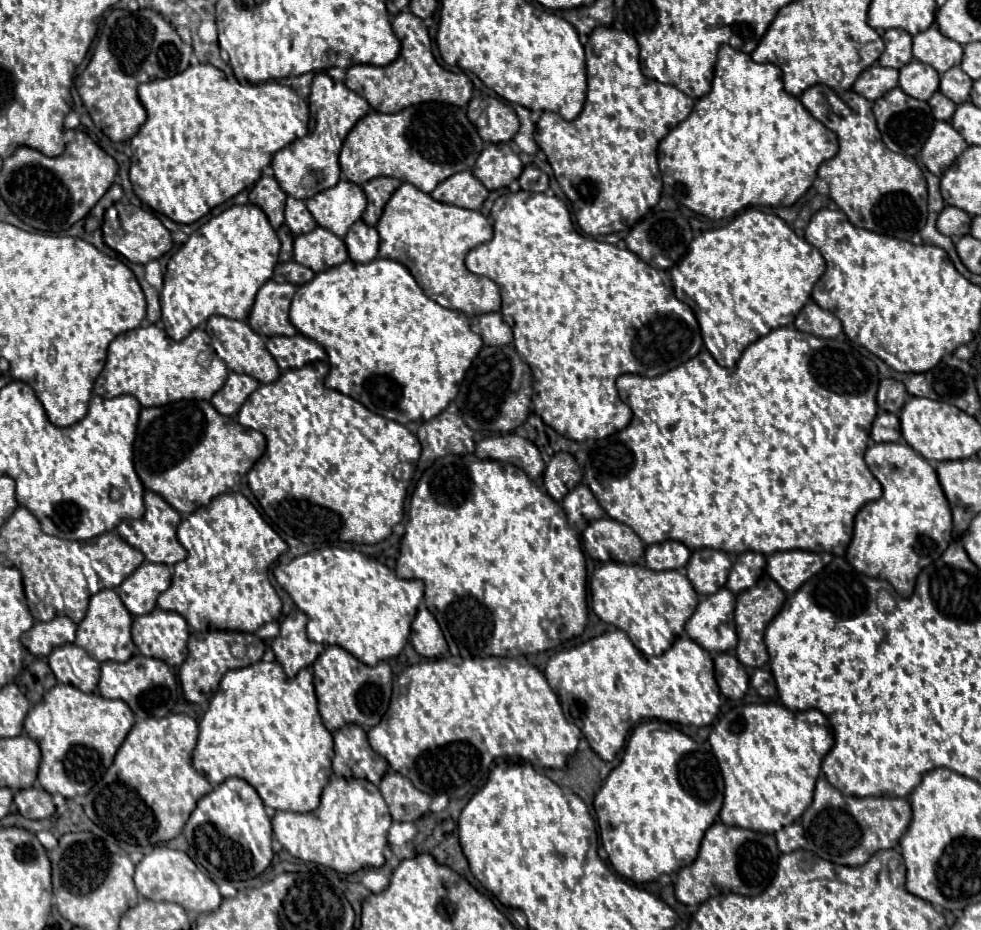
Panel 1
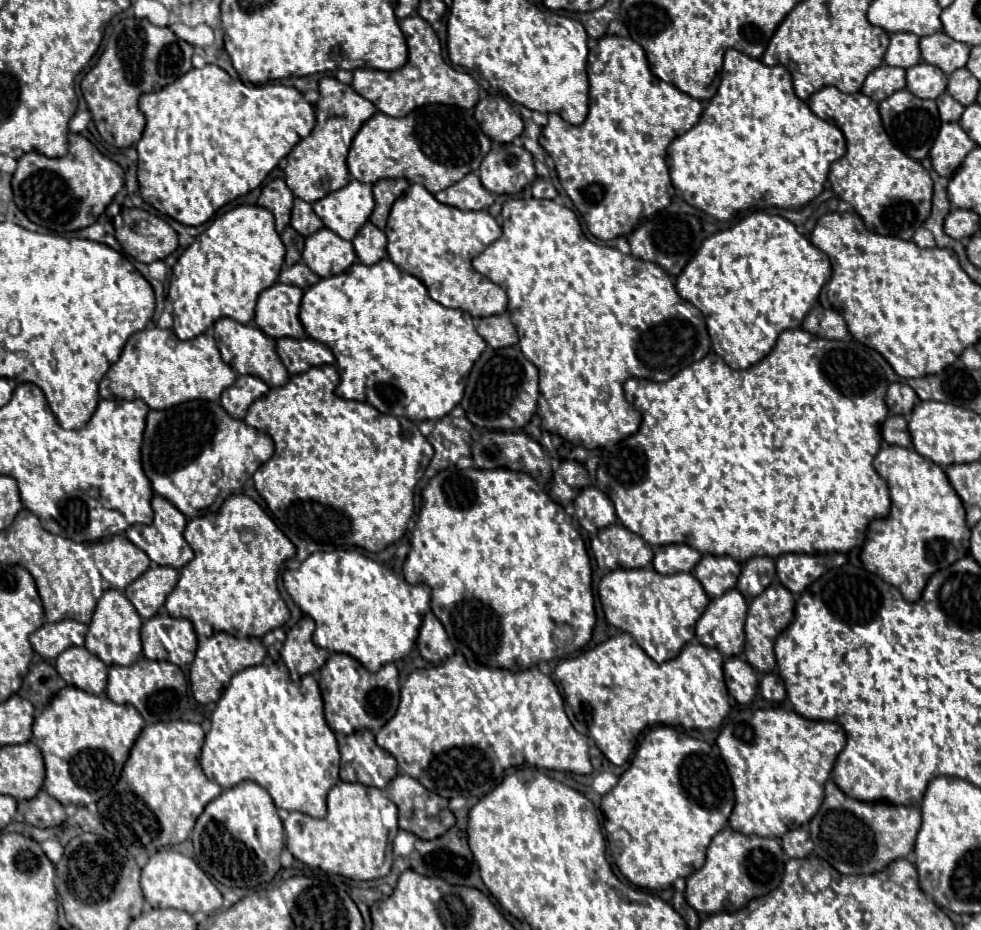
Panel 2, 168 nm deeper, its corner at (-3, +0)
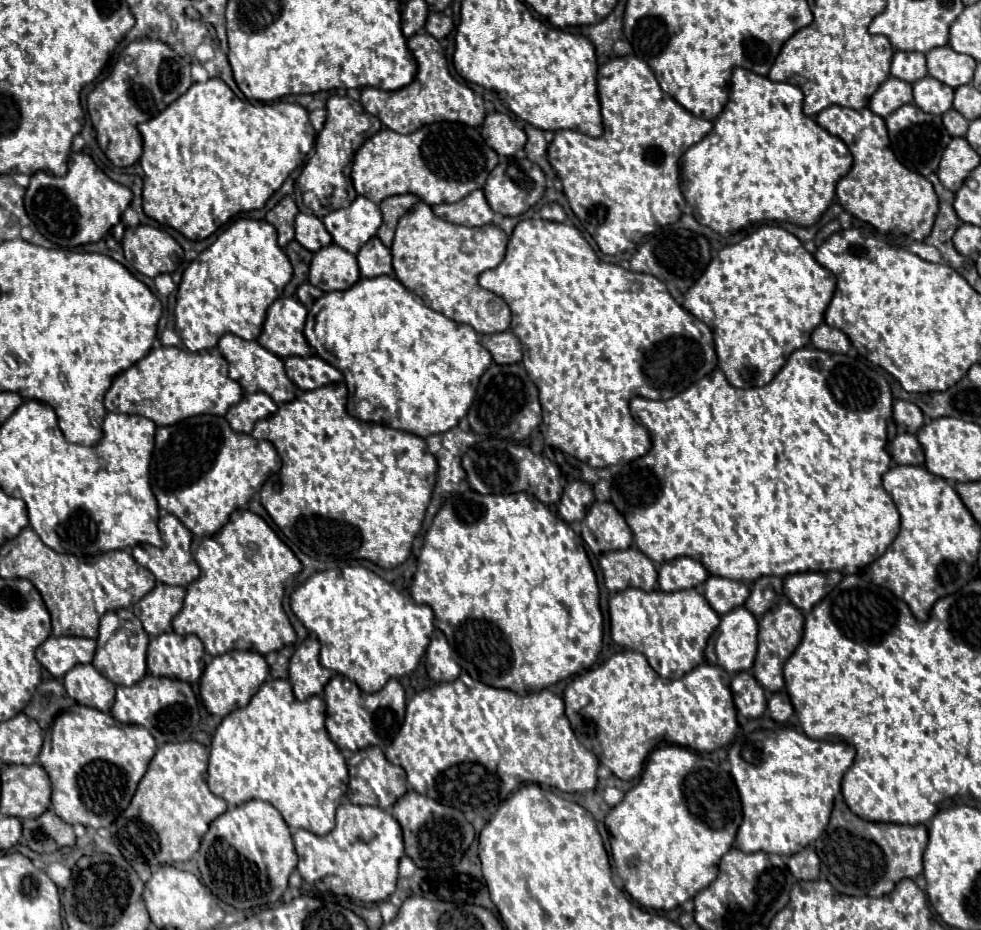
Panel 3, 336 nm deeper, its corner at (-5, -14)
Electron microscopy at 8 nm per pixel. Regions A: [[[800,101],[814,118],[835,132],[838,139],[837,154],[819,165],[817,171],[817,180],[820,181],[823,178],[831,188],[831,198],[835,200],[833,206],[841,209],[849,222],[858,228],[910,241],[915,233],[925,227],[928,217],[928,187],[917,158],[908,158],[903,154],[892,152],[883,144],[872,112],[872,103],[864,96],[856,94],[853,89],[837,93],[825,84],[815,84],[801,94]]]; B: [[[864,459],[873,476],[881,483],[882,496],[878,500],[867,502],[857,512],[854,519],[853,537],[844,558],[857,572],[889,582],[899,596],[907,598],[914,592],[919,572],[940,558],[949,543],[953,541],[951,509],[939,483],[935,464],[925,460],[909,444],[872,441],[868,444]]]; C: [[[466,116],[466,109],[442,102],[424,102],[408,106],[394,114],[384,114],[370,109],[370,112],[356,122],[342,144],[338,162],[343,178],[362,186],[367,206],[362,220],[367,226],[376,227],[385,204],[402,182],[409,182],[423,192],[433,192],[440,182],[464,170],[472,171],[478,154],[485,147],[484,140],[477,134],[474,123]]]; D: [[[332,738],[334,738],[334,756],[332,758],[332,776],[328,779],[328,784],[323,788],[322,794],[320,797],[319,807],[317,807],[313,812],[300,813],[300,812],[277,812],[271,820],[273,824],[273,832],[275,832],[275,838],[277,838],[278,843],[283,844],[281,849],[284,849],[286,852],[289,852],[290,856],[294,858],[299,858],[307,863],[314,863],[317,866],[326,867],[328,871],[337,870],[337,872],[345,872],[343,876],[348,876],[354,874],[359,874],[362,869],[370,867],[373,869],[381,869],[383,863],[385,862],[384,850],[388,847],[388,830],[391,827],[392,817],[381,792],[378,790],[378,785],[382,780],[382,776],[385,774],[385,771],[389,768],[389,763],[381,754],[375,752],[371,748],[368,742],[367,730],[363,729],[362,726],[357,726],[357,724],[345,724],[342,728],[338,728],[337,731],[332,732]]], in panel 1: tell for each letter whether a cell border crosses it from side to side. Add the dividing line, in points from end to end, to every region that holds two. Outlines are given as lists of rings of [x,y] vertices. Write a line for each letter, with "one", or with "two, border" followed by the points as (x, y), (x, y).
A: one
B: one
C: two, border (401, 182), (396, 177), (379, 175), (365, 181), (361, 185)
D: two, border (333, 774), (343, 777), (368, 779), (377, 786)

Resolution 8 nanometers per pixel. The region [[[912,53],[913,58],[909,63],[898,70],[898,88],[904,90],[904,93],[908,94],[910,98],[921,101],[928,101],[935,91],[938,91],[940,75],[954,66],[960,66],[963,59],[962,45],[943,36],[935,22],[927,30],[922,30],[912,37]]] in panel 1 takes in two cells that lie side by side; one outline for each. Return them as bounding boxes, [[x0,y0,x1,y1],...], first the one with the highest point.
[[912,22,963,75],[898,57,940,101]]

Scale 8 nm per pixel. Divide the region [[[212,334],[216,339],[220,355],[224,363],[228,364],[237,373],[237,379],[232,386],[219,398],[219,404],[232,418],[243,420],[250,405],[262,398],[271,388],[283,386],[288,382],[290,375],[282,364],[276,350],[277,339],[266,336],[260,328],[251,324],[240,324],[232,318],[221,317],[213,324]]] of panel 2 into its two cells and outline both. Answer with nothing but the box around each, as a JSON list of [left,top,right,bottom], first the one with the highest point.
[[212,317,290,388],[219,375,270,420]]

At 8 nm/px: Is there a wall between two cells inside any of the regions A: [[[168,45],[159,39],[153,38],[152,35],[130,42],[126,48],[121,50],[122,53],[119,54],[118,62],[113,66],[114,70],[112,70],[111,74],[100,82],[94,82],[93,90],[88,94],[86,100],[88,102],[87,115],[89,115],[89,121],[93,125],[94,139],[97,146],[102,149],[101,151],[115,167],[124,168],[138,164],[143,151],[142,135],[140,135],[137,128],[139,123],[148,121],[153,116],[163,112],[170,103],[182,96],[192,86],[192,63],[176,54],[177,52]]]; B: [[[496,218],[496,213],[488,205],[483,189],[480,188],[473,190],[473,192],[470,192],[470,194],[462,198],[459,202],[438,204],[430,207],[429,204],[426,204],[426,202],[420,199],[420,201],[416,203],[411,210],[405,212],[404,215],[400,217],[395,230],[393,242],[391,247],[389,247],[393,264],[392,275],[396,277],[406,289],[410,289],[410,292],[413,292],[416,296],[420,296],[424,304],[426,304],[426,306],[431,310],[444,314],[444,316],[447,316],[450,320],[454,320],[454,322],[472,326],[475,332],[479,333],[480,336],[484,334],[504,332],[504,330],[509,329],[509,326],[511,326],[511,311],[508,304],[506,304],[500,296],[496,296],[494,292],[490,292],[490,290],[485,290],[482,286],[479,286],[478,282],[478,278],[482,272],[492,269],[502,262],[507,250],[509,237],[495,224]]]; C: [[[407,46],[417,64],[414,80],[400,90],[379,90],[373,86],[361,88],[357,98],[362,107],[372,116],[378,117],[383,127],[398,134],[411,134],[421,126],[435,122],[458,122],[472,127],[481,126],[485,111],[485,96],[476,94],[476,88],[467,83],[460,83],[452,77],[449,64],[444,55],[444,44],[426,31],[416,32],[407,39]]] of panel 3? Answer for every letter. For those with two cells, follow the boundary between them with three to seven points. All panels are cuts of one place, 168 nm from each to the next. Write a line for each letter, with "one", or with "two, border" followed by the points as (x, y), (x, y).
A: one
B: two, border (431, 207), (439, 217), (452, 223), (477, 226), (494, 222)
C: one

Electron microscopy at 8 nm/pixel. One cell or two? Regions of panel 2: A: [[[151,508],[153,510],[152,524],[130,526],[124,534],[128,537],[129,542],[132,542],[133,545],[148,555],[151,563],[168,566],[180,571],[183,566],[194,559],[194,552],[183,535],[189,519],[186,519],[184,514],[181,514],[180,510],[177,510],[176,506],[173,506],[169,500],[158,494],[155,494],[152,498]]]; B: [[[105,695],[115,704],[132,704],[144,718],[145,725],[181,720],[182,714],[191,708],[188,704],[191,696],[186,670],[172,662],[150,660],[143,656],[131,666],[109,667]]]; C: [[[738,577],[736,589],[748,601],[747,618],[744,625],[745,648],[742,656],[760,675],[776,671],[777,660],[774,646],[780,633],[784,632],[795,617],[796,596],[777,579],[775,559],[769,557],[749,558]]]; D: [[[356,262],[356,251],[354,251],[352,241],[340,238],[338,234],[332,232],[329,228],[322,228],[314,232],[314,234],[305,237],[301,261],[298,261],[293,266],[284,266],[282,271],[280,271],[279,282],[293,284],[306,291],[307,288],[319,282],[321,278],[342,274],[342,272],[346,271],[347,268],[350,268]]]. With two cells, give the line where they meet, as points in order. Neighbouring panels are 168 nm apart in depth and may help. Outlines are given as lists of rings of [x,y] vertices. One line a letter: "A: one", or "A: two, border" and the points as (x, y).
A: one
B: one
C: two, border (776, 579), (762, 592), (748, 602)
D: two, border (301, 260), (310, 268), (320, 278)

